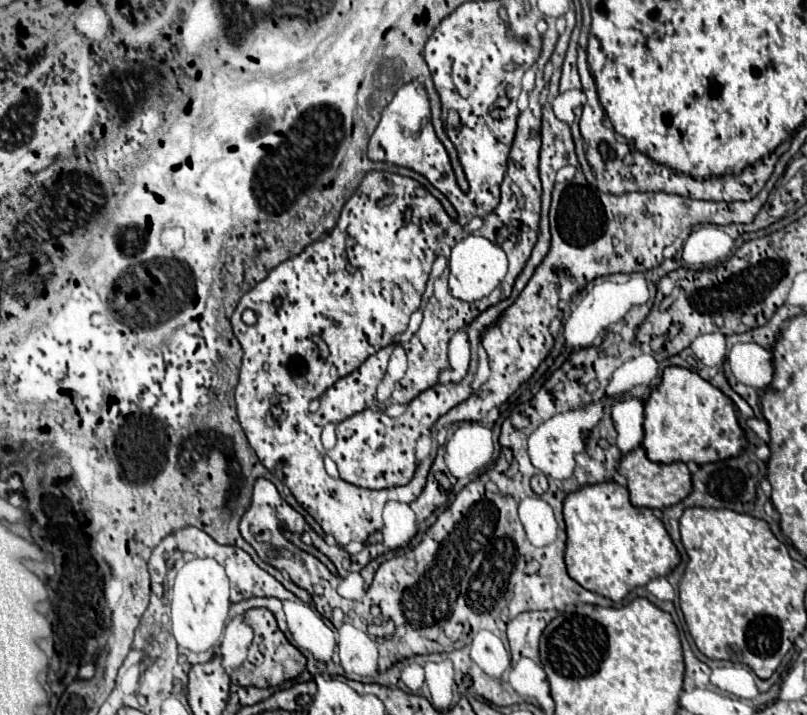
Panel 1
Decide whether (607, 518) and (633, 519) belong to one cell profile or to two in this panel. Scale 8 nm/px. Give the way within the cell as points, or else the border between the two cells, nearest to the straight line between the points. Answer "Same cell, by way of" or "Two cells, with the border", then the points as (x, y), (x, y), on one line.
Same cell, by way of (620, 514)

